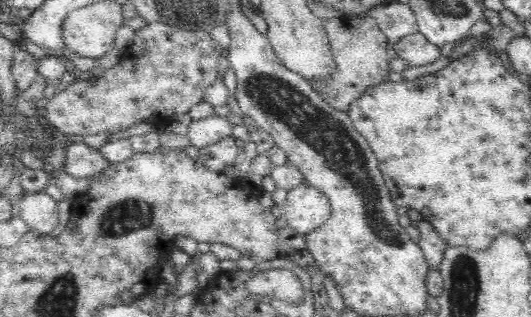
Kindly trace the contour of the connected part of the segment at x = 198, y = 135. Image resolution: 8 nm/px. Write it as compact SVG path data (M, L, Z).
M213 114L199 121L192 121L189 125L187 138L191 145L202 148L232 136L232 127L233 125L228 123L226 117L218 117Z

